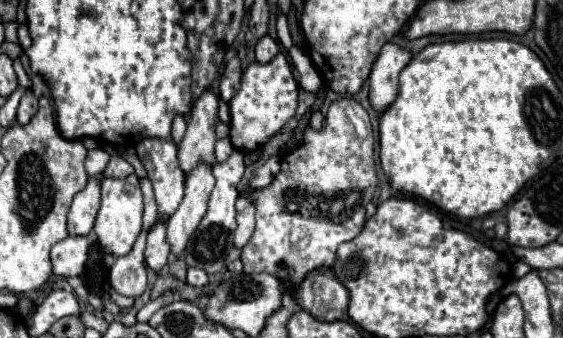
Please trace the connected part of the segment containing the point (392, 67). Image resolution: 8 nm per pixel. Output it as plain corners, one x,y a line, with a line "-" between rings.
386,42
382,46
372,72
370,72
370,104
382,112
388,104
394,102
398,94
398,74
410,62
412,52
394,44

